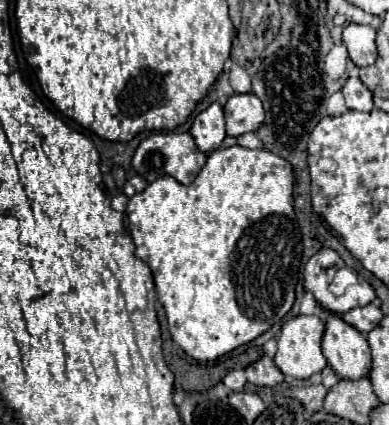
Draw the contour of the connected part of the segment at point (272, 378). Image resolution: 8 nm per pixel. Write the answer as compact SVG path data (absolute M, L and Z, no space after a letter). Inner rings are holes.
M262 356L258 362L250 364L244 372L248 382L256 386L278 386L284 382L284 374L280 372L280 368L276 368L274 360L268 356Z

